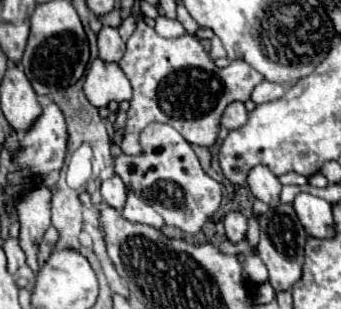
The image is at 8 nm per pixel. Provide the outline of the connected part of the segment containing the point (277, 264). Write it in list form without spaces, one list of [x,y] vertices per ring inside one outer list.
[[[279,205],[275,209],[261,213],[259,223],[261,223],[261,239],[257,245],[257,253],[269,271],[269,283],[275,289],[275,293],[289,291],[301,279],[301,269],[305,263],[303,249],[307,243],[307,233],[299,223],[293,205]]]

